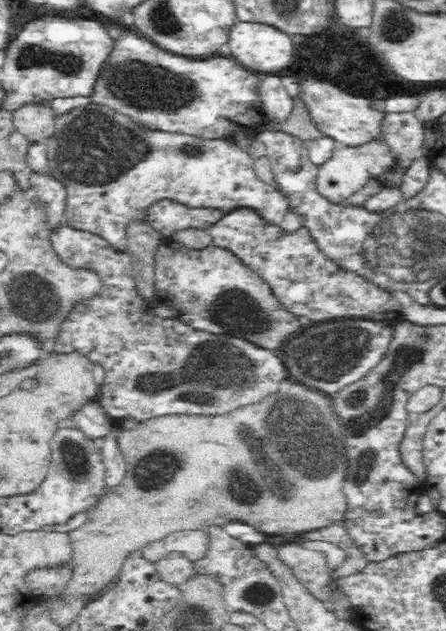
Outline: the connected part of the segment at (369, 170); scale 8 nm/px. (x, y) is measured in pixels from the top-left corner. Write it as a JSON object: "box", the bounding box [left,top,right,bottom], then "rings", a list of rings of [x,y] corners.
{"box":[318,141,394,203],"rings":[[[384,141],[367,143],[366,146],[355,148],[338,146],[332,157],[318,168],[318,189],[324,198],[341,203],[354,196],[364,184],[373,181],[394,165],[393,153]]]}

